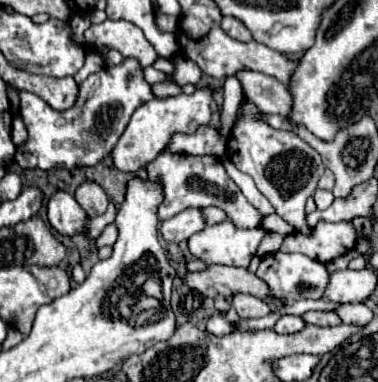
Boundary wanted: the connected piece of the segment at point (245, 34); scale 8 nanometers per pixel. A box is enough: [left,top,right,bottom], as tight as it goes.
[222,16,252,42]

